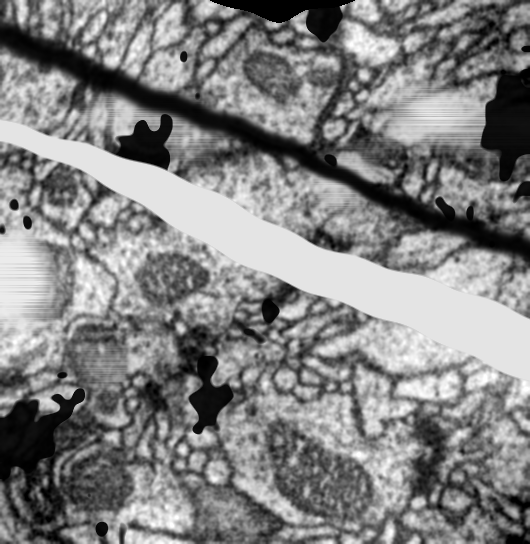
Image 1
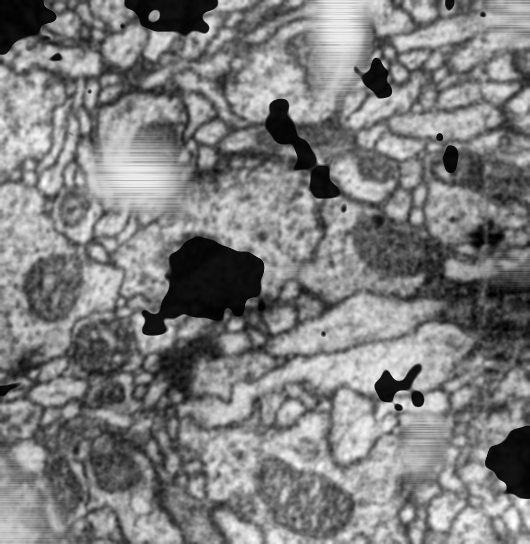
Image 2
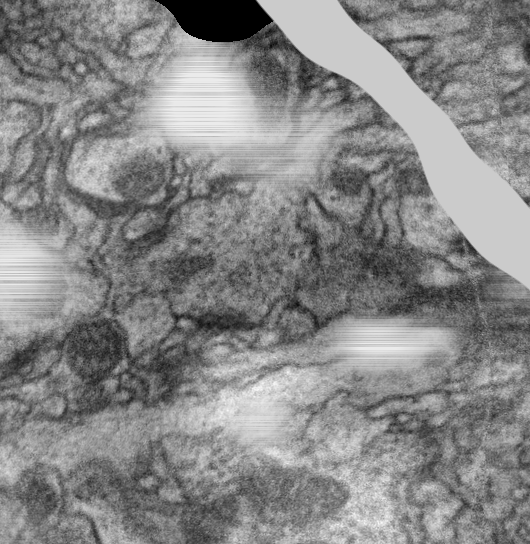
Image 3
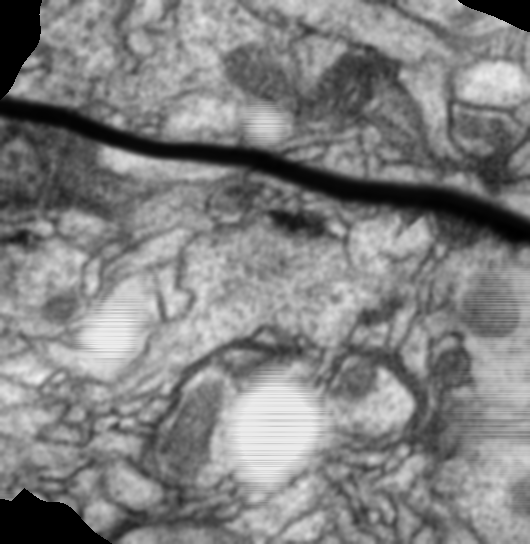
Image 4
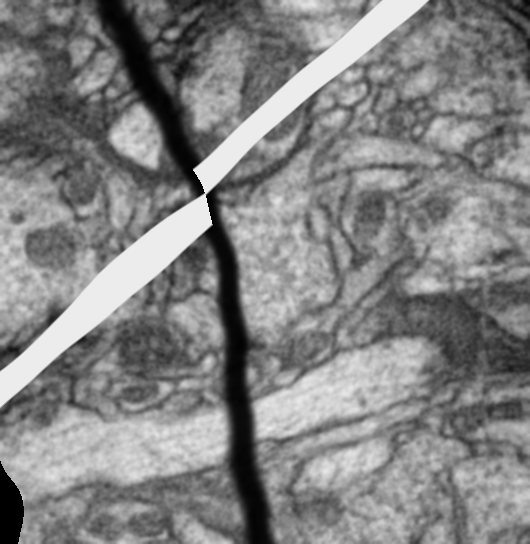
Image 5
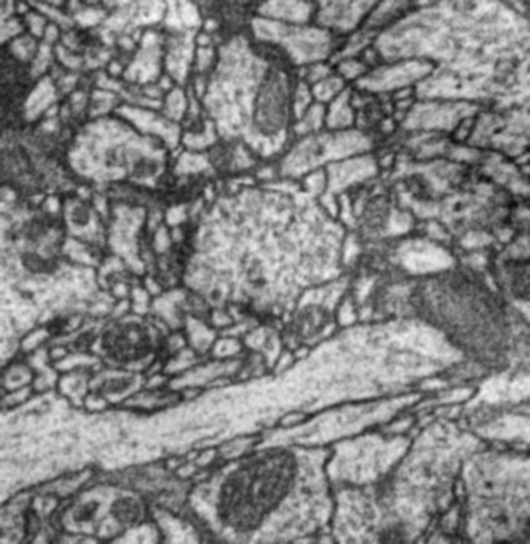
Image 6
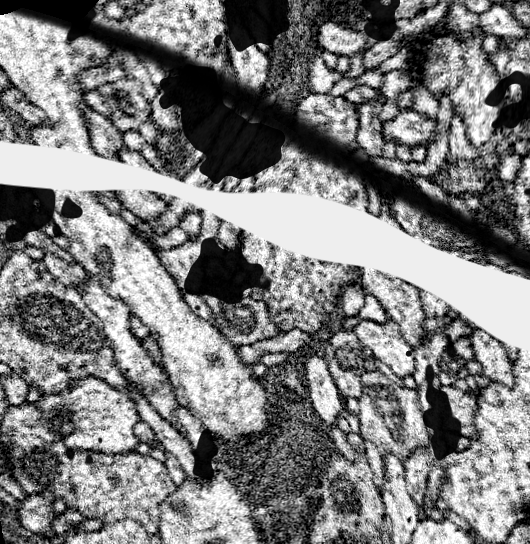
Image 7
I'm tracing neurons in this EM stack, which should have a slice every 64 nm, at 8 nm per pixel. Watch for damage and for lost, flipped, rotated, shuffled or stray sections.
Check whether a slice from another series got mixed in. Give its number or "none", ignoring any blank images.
none

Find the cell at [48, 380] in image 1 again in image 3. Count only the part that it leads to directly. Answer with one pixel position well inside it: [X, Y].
[43, 360]

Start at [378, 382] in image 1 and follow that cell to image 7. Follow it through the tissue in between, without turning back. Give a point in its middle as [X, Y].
[103, 418]

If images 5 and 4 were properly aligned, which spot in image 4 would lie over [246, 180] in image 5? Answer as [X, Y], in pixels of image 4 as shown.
[254, 345]

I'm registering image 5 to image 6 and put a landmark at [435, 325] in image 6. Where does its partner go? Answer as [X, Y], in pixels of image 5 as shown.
[415, 338]

